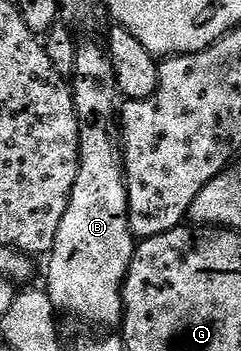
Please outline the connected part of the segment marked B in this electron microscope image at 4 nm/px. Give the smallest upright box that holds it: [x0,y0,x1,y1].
[45,42,137,327]

